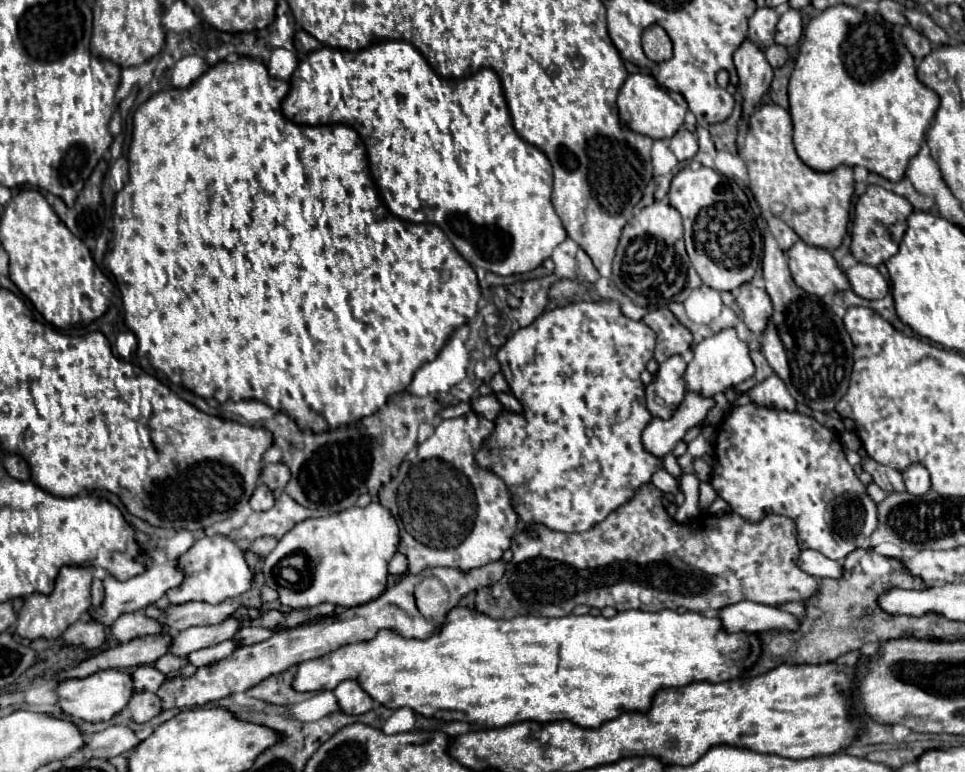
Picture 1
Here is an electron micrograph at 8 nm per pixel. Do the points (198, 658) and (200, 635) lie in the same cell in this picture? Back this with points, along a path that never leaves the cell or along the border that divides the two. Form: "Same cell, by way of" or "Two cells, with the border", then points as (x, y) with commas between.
Two cells, with the border (186, 658), (195, 650), (220, 644), (222, 641), (230, 640), (230, 637), (236, 638)

